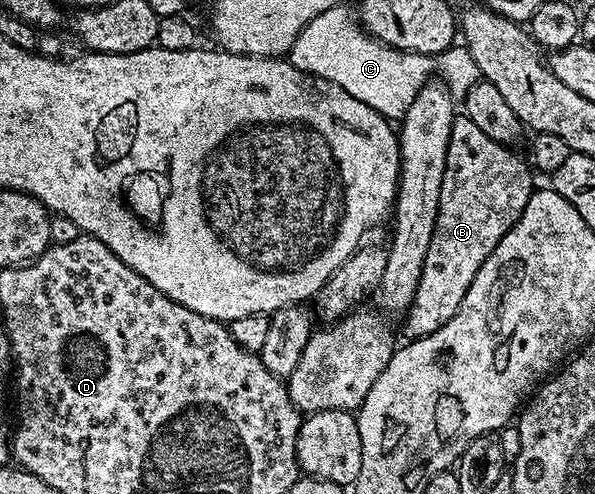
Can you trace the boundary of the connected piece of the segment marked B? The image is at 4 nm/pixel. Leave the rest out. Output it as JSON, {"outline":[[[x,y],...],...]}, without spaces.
{"outline":[[[464,114],[455,115],[452,138],[448,142],[448,162],[444,166],[444,182],[440,190],[440,210],[436,214],[432,242],[428,246],[428,258],[424,258],[424,270],[416,286],[414,301],[405,313],[406,328],[411,332],[411,337],[427,336],[440,330],[440,326],[444,326],[444,322],[448,322],[448,318],[452,318],[456,310],[460,310],[460,302],[464,302],[464,294],[468,294],[468,286],[472,286],[476,270],[484,266],[488,254],[496,250],[500,238],[508,234],[508,230],[520,218],[524,206],[528,206],[532,191],[532,168],[514,151],[513,147],[488,138],[488,134],[484,134],[484,130],[480,130],[480,126],[476,126],[476,122],[472,122]]]}

